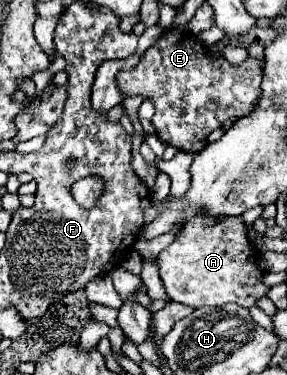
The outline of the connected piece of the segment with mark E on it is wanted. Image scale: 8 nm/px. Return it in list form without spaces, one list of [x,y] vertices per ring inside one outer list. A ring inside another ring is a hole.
[[[165,29],[165,33],[157,39],[155,45],[151,45],[139,59],[139,63],[129,69],[121,71],[117,75],[119,89],[125,97],[129,95],[145,95],[155,105],[155,115],[151,119],[155,127],[155,135],[185,153],[199,153],[207,145],[207,135],[221,127],[227,119],[241,119],[245,115],[251,115],[259,103],[261,97],[261,81],[263,81],[263,63],[265,59],[247,57],[243,65],[231,65],[223,57],[213,57],[209,49],[187,29]]]

